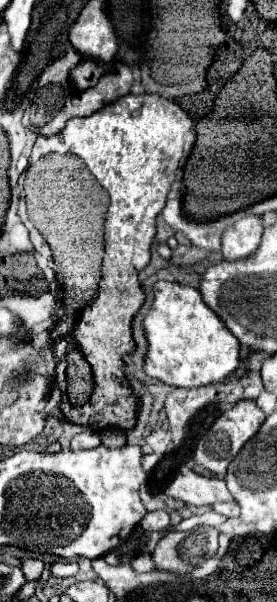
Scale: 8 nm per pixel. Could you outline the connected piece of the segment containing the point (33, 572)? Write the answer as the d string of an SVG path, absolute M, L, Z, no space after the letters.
M23 560L23 574L27 582L37 582L43 574L43 562L41 560Z

